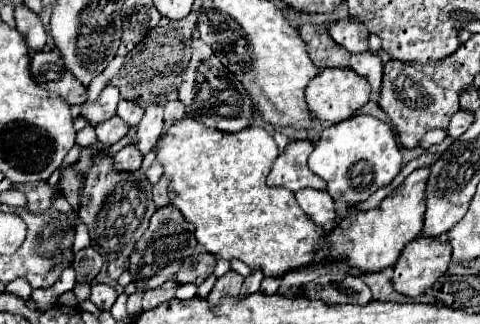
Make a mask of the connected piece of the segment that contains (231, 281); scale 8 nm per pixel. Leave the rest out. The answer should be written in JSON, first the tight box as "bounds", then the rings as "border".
{"bounds":[207,272,243,308],"border":[[[229,272],[223,278],[217,278],[217,284],[215,284],[213,292],[207,296],[209,306],[215,308],[221,302],[221,298],[225,298],[225,296],[235,298],[241,290],[241,284],[243,284],[243,276],[237,274],[237,272]]]}

